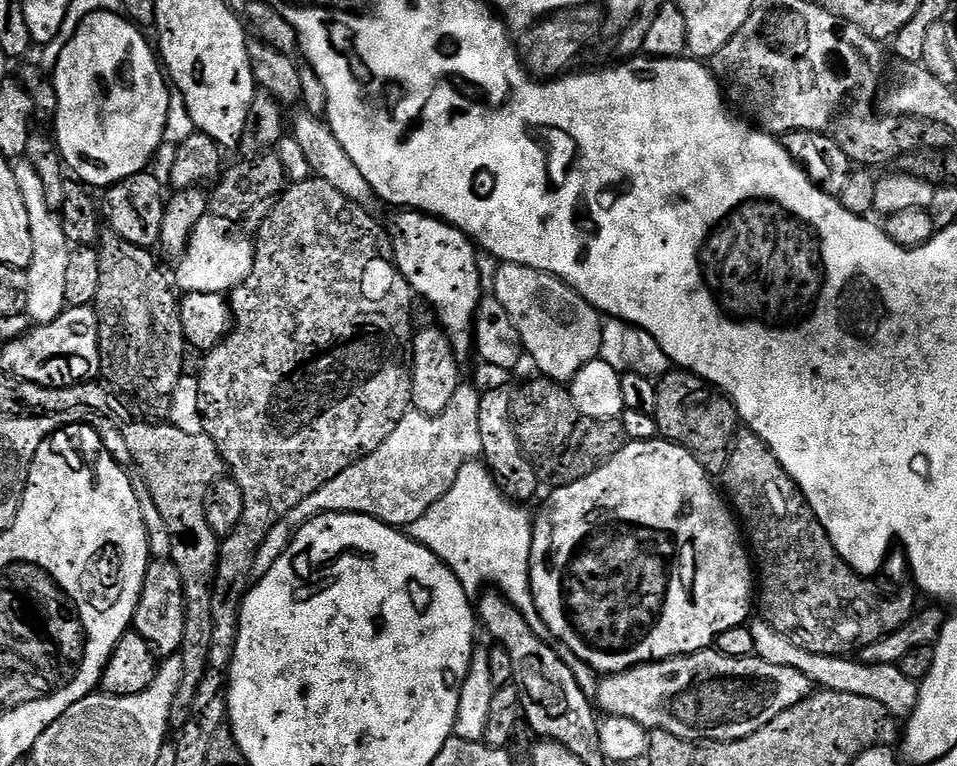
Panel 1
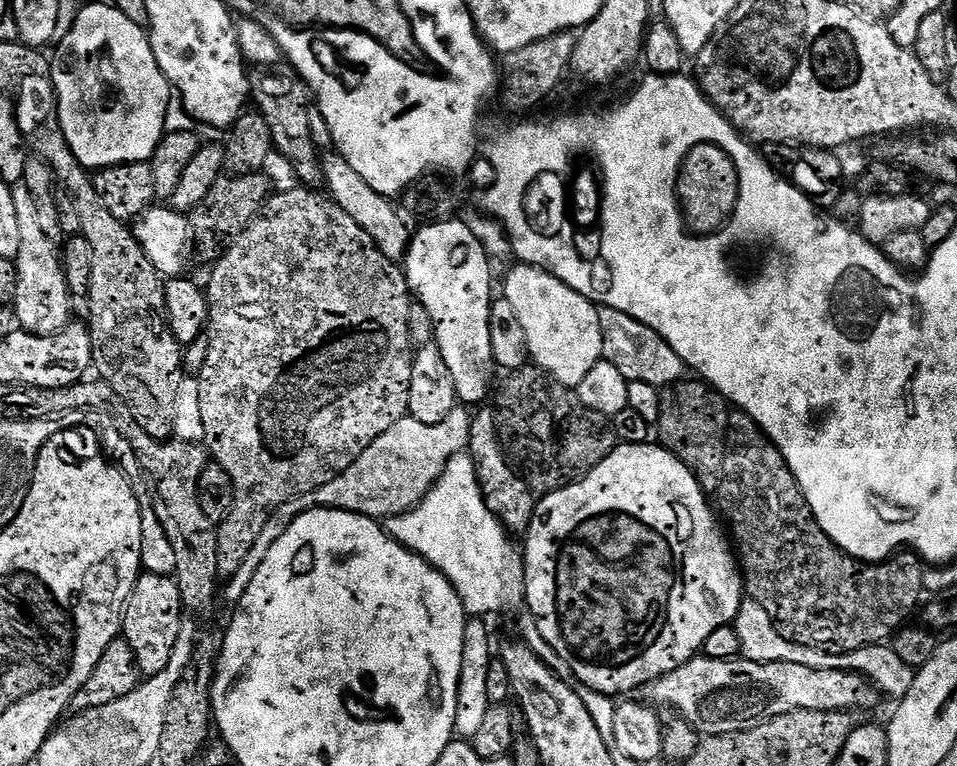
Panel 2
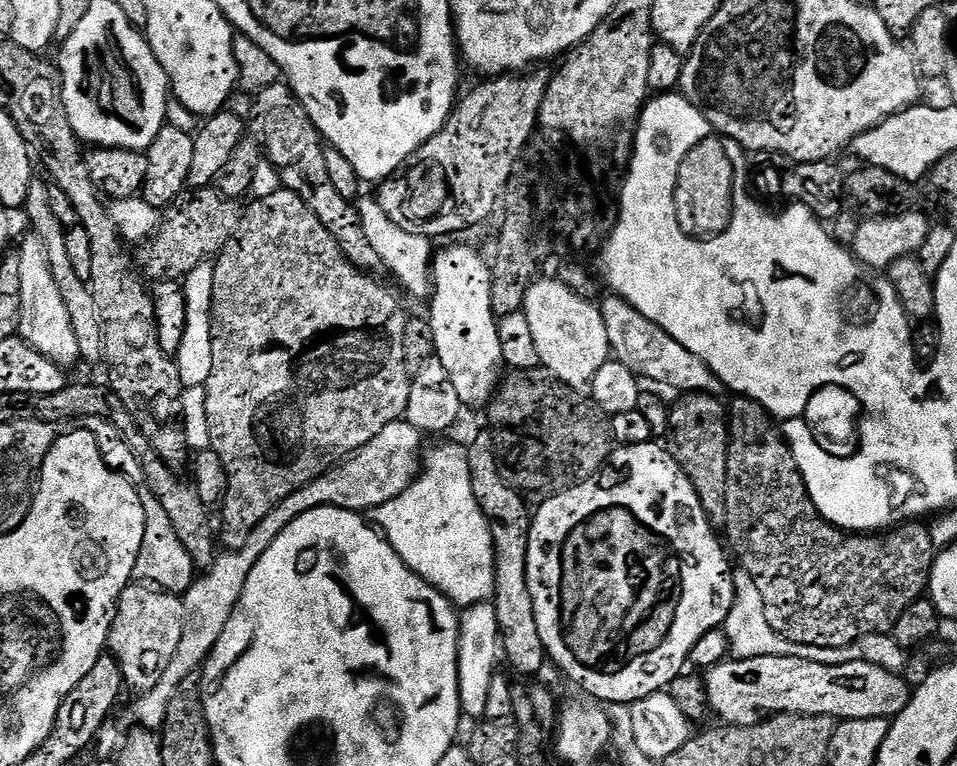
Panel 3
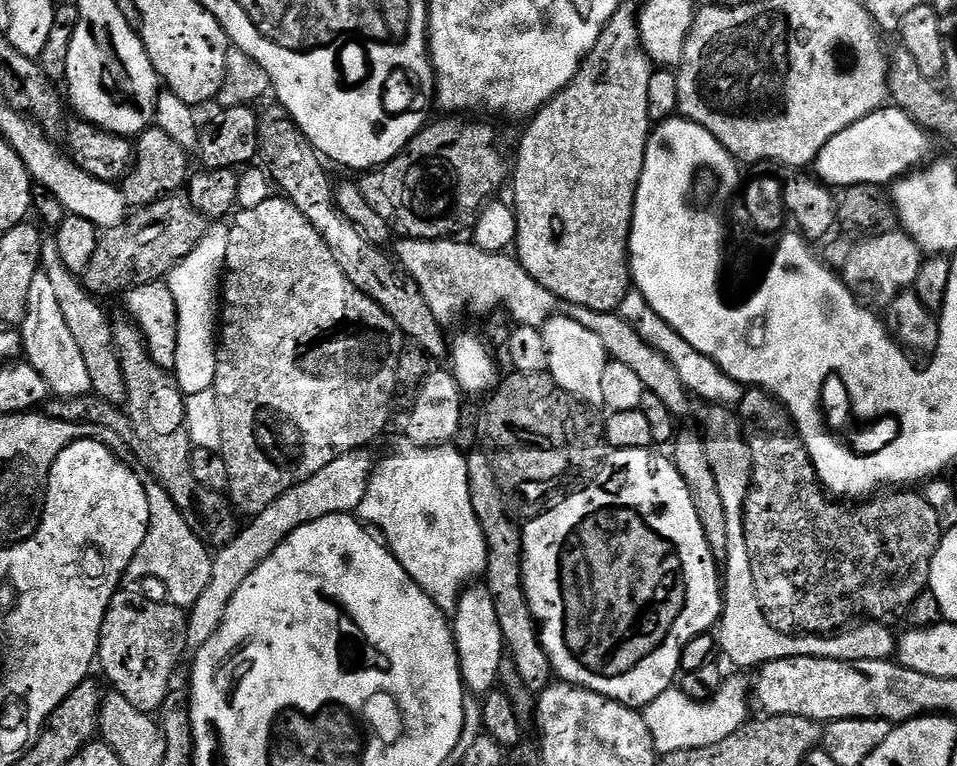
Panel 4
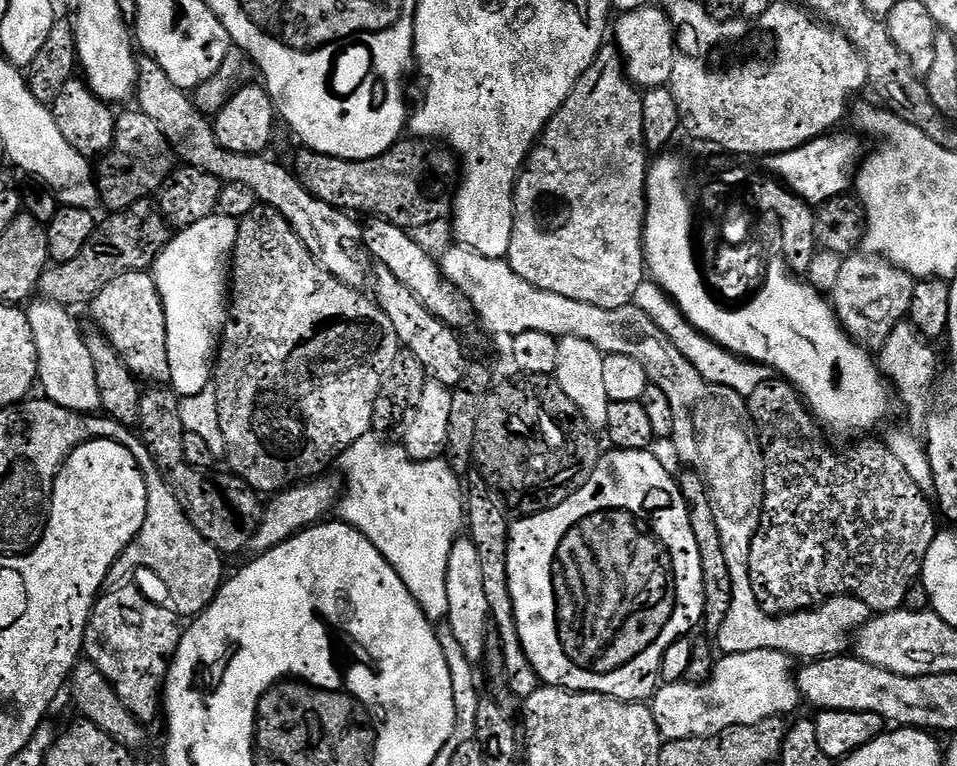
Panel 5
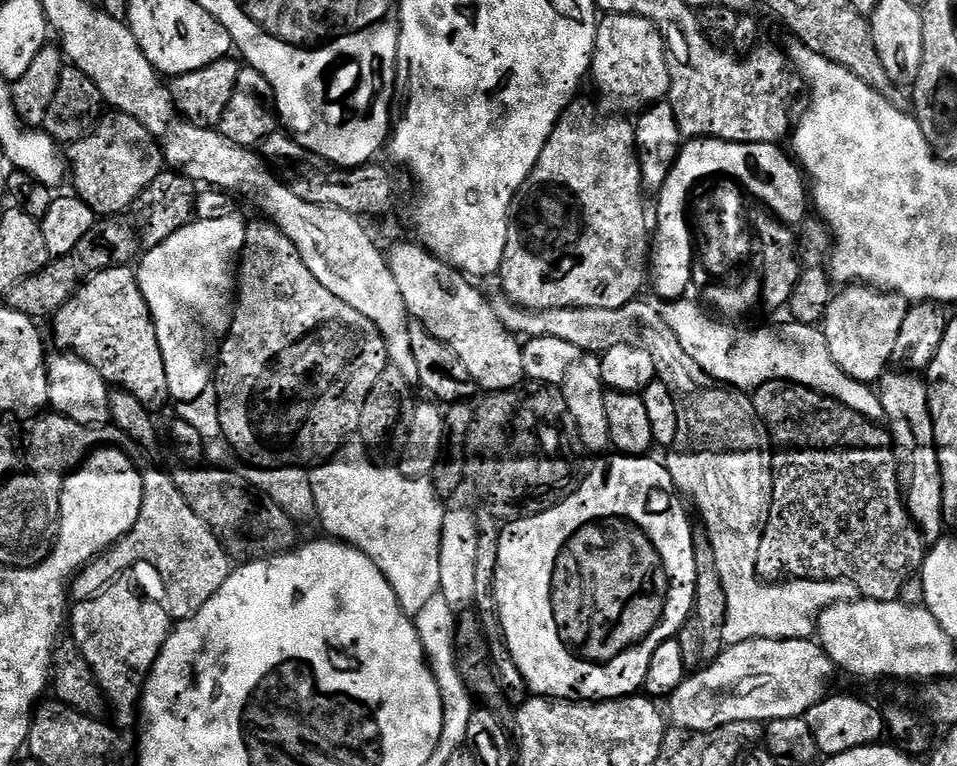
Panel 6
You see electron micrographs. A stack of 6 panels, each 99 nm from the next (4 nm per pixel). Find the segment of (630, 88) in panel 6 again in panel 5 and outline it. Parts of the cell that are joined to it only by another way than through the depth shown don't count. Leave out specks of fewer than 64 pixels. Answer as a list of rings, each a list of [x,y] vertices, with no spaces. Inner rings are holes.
[[[639,8],[617,15],[614,20],[616,40],[614,47],[620,52],[625,73],[641,90],[671,85],[674,62],[677,58],[676,30],[672,20],[662,8]]]

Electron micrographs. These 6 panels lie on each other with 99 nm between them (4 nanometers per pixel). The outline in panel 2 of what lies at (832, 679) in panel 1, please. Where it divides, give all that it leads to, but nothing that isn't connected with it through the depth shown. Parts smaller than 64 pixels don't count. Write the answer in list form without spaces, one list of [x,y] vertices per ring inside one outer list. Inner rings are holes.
[[[745,598],[740,601],[740,609],[736,615],[734,626],[738,630],[740,656],[745,660],[753,660],[759,664],[773,664],[774,662],[790,662],[798,666],[810,666],[814,670],[840,670],[856,672],[875,684],[877,692],[885,697],[893,696],[893,701],[900,701],[903,696],[910,694],[910,686],[914,686],[917,669],[906,666],[898,654],[887,643],[871,644],[853,652],[833,654],[821,652],[818,648],[807,648],[798,642],[790,642],[782,638],[780,631],[774,626],[770,614],[762,610],[757,600]]]

